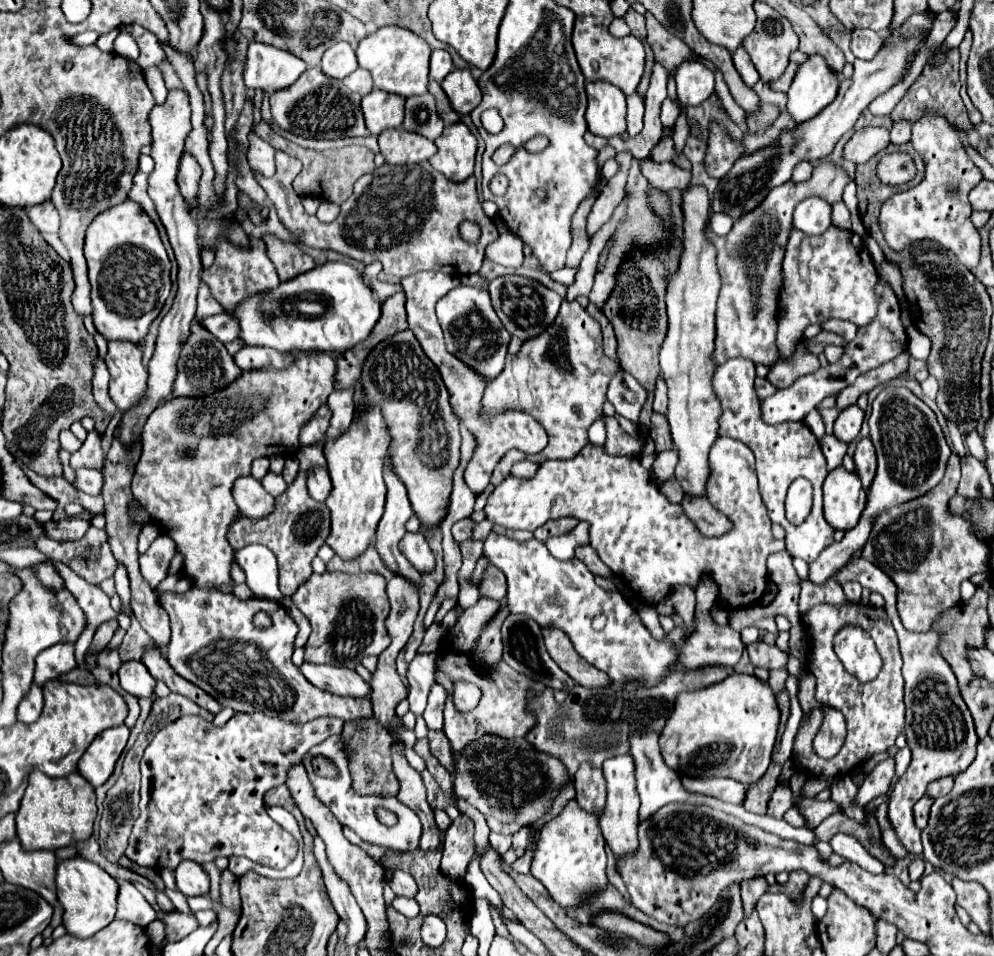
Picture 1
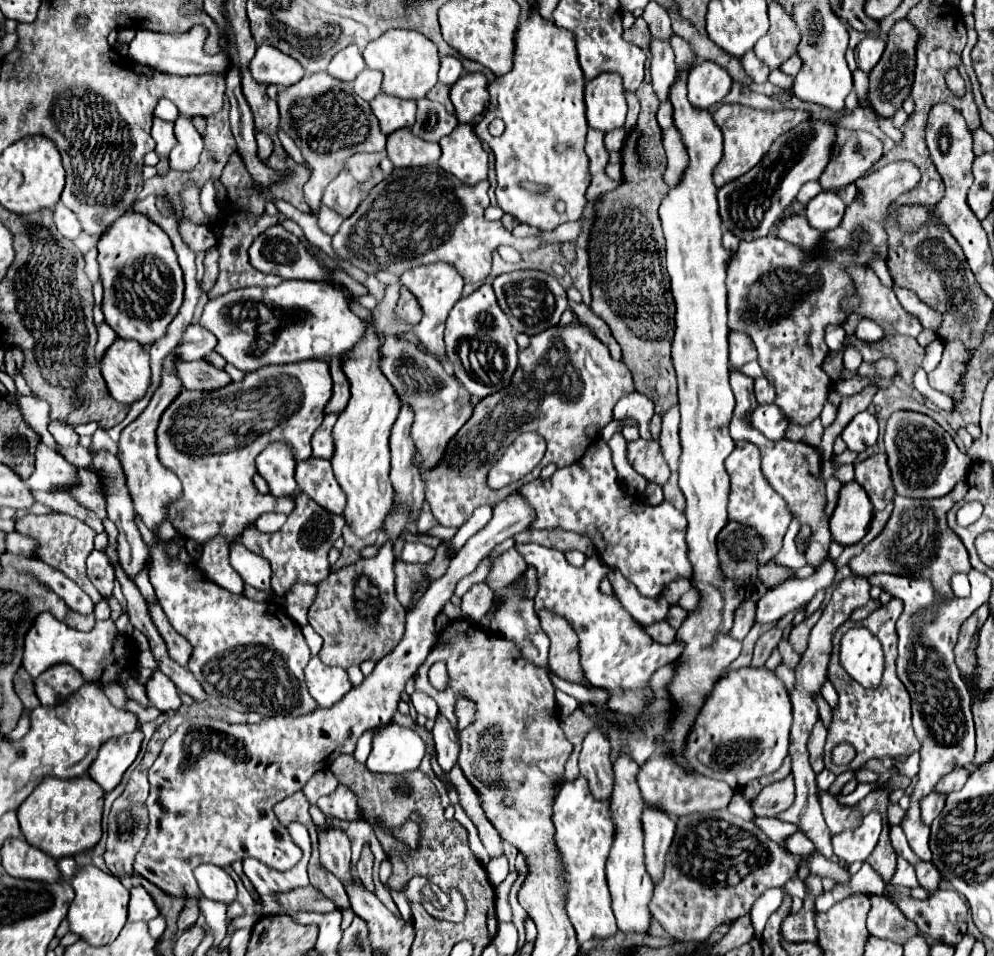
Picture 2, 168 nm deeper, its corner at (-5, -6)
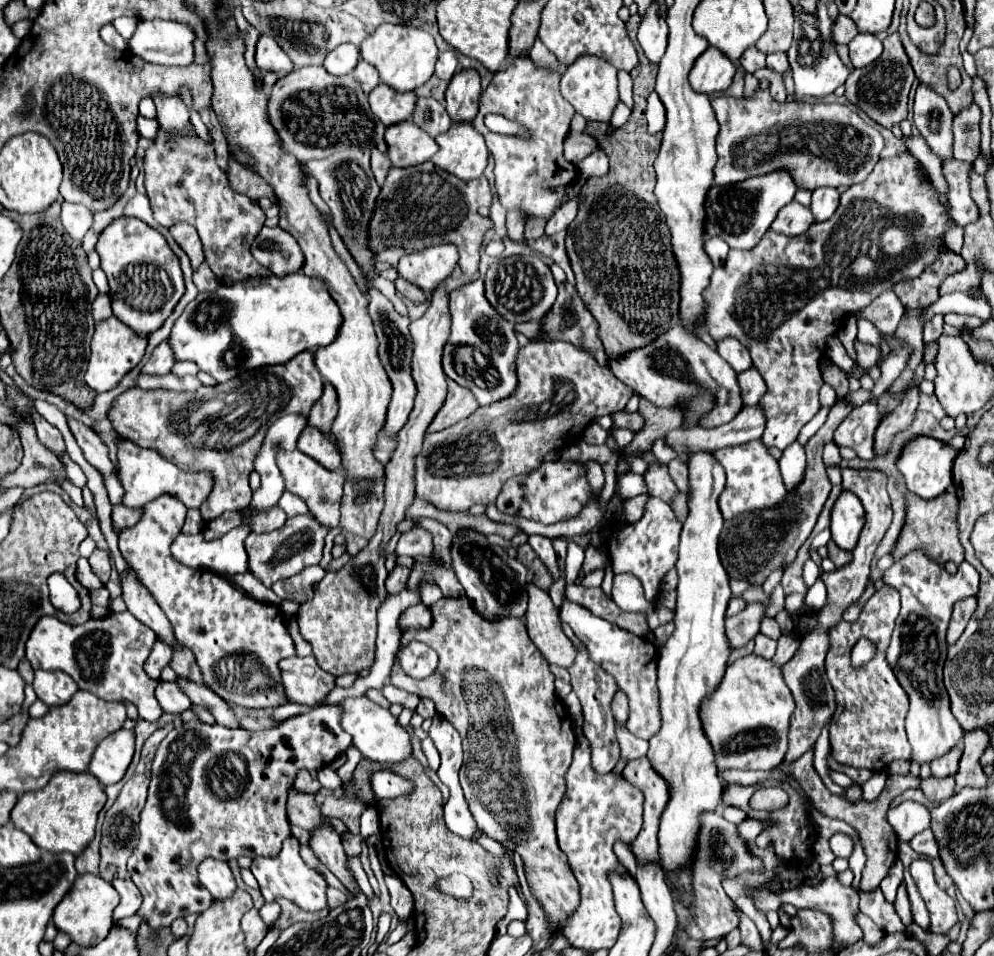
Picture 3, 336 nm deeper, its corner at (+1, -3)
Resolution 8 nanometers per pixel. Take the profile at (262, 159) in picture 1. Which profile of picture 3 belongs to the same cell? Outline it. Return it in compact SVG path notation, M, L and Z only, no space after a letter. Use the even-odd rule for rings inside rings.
M301 67L277 79L269 97L269 119L283 141L283 149L297 155L301 163L323 159L341 149L375 147L385 133L385 125L373 115L367 95L351 75L335 77L323 67Z

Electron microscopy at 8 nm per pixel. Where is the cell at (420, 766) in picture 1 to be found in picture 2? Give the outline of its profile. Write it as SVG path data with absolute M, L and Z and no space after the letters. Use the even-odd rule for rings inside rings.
M389 724L375 734L367 768L373 772L401 774L417 770L423 756L425 744L413 730L401 728L399 724Z

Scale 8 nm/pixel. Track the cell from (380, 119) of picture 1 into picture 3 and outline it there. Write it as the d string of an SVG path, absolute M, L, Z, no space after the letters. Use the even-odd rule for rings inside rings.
M381 83L369 93L371 111L375 111L375 115L383 121L385 127L411 119L415 101L417 97L413 91L401 93L401 91L395 91L393 87L387 87L385 83Z

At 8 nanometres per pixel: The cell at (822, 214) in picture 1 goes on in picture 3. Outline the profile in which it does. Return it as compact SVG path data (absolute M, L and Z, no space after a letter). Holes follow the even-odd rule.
M819 187L813 191L811 211L817 221L827 221L839 207L839 191L833 187Z

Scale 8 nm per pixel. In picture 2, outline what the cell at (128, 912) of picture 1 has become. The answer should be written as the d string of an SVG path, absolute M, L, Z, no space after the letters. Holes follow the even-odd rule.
M143 886L131 888L131 900L129 900L129 922L149 922L159 916L159 908L151 894Z

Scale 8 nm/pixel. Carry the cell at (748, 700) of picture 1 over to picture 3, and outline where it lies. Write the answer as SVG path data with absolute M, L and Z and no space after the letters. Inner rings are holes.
M747 655L731 663L715 693L711 693L703 707L701 719L715 747L717 769L763 769L777 767L787 753L789 719L795 709L789 687L783 681L781 667L771 659Z

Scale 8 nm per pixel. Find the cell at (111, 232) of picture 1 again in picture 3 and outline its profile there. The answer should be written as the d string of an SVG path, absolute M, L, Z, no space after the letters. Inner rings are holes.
M119 217L101 233L95 249L101 255L101 269L109 279L113 315L143 337L157 331L185 293L179 259L165 237L141 219Z

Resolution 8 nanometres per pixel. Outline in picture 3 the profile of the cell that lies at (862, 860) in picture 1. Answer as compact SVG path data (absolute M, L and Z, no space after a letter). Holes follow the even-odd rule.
M835 833L829 839L829 845L831 845L831 851L837 857L849 857L851 851L853 851L853 839L849 835L845 835L845 833Z

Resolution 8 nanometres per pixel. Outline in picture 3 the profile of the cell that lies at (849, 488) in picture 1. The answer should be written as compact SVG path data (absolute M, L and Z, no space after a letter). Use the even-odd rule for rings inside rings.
M843 491L831 513L833 541L843 551L853 551L863 529L863 523L865 523L863 505L855 495L851 495L851 491Z

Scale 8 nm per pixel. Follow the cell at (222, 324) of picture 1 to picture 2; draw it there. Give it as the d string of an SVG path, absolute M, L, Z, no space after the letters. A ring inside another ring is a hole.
M191 324L183 332L183 338L177 346L177 354L179 354L179 360L183 360L183 362L199 360L199 358L205 358L207 354L211 354L215 350L215 346L217 346L217 338L209 330L205 330L199 324Z

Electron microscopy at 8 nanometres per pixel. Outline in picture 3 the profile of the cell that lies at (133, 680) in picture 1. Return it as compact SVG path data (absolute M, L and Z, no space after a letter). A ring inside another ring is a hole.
M159 681L159 687L157 687L155 695L157 695L159 705L163 707L165 713L181 715L183 711L191 709L191 699L181 691L179 683L165 683L165 681Z

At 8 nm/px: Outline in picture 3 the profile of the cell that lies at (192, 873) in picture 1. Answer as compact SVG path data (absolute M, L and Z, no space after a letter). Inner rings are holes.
M205 859L199 865L199 881L209 889L213 899L227 899L237 889L229 865L219 859Z

